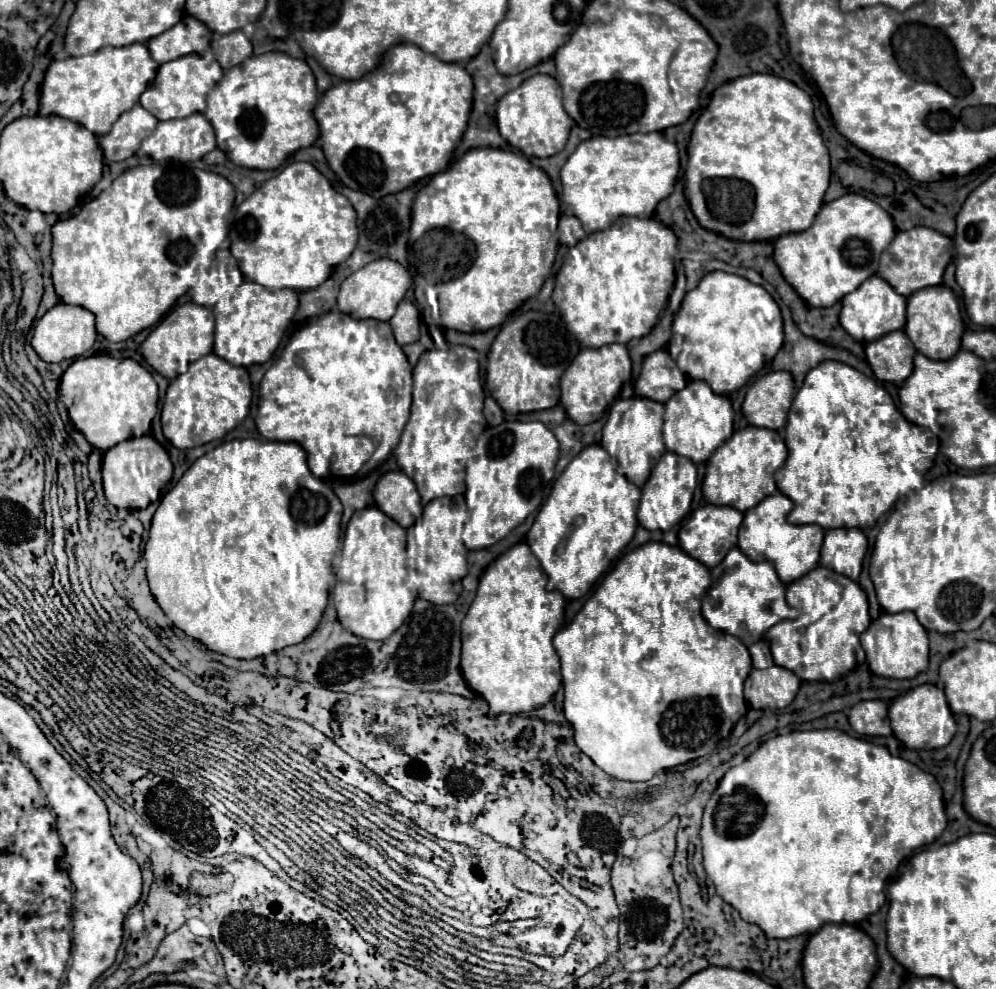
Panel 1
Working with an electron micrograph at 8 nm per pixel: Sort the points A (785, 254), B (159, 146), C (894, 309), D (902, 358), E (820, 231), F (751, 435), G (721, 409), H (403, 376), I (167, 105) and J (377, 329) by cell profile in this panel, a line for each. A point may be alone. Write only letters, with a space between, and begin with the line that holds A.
A E
B
C
D
F
G
H J
I

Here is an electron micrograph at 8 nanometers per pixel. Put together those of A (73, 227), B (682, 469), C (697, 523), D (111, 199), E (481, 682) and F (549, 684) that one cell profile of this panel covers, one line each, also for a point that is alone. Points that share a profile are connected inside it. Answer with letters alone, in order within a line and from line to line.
A D
B
C
E F

